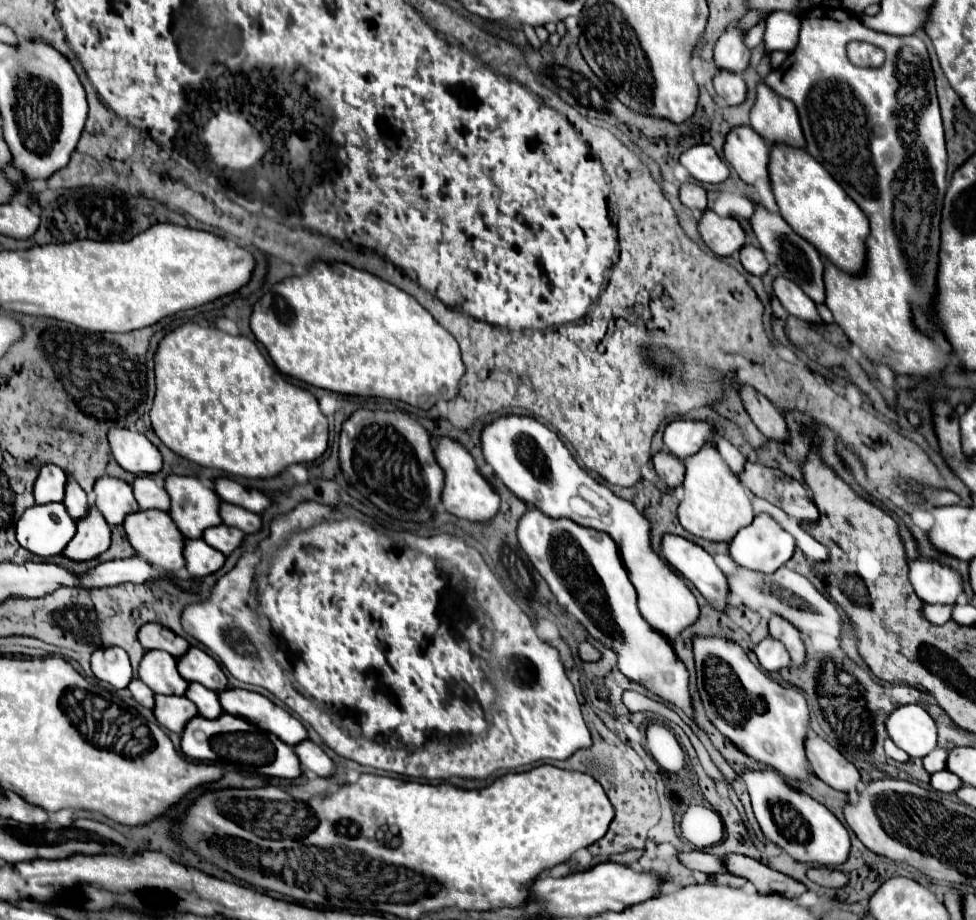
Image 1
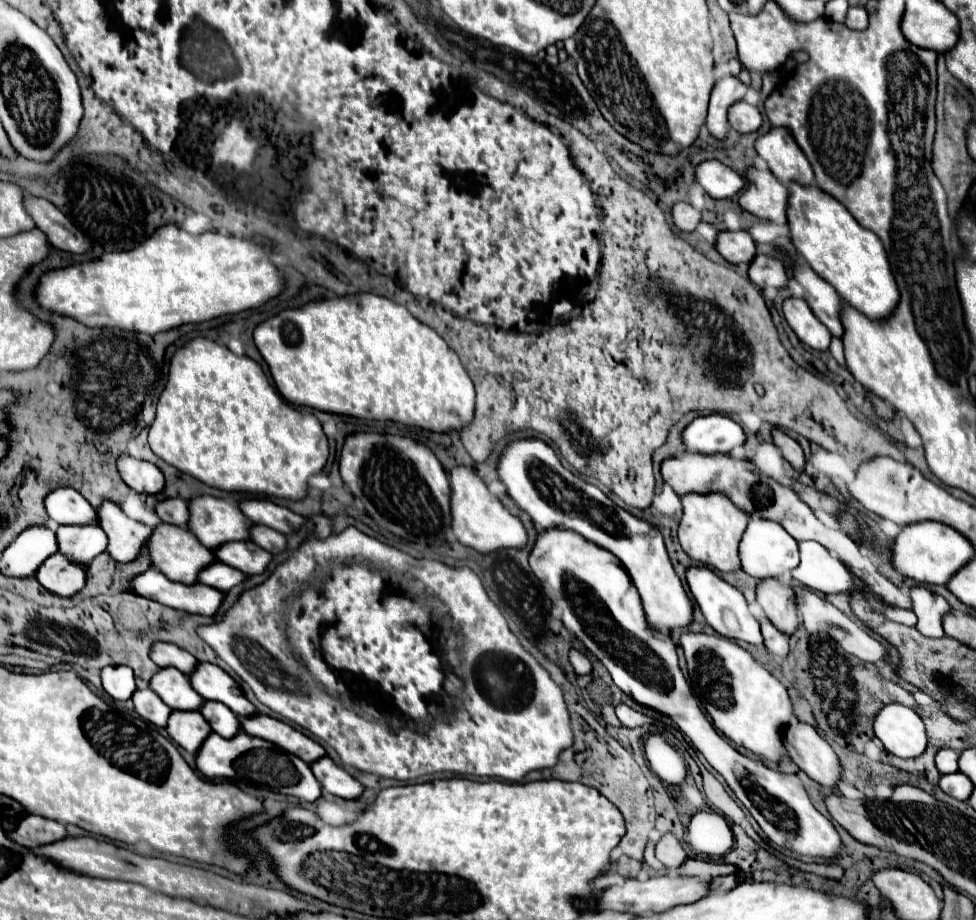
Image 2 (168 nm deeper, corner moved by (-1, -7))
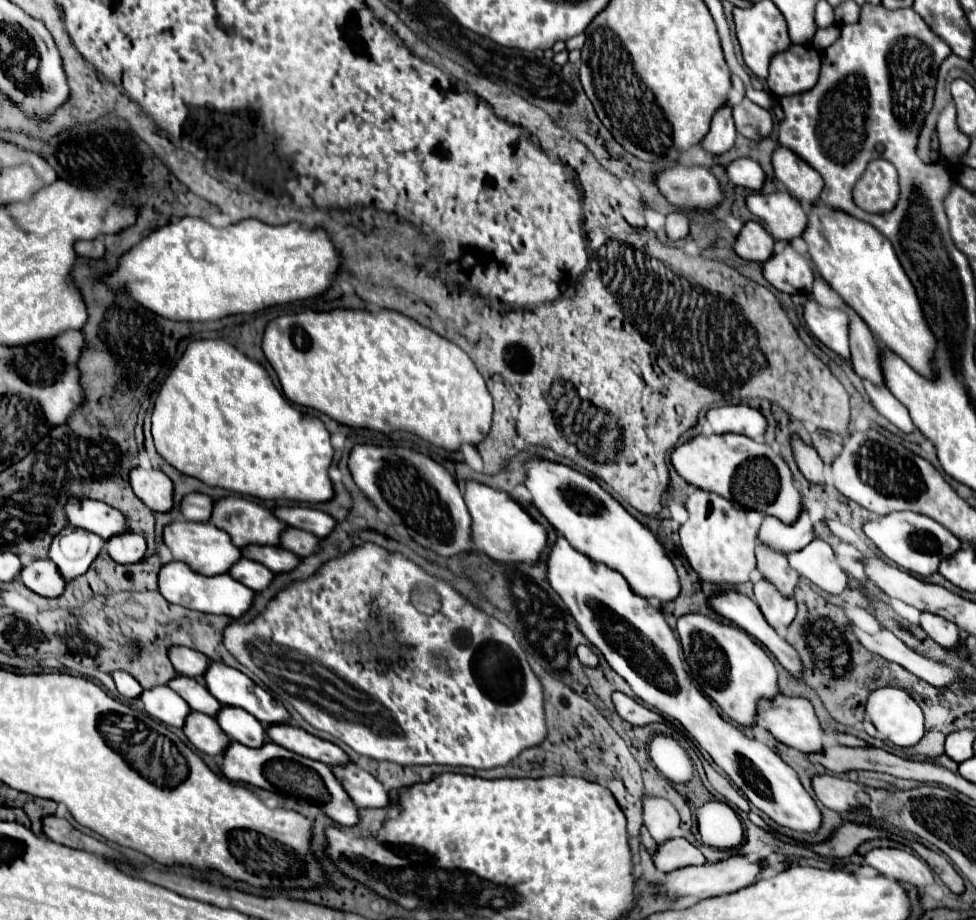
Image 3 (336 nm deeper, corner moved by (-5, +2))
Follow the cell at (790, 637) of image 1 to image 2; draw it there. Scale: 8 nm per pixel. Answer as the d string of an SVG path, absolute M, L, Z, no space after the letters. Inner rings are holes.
M764 580L756 590L756 600L766 612L768 620L782 632L792 636L798 628L796 604L794 604L792 586L784 586L778 580Z

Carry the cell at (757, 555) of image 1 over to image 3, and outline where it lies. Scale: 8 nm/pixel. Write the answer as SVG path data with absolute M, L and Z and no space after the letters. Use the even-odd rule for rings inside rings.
M803 508L800 517L792 525L784 525L776 517L764 517L758 533L760 543L778 549L780 553L804 549L814 539L814 523L810 521L808 509Z

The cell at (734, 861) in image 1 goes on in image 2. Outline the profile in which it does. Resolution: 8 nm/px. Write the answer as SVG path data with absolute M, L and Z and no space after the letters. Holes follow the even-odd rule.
M690 858L682 868L680 874L684 876L698 876L698 878L712 878L712 876L728 876L728 874L736 874L738 868L732 864L716 864L710 860L702 860L702 858Z

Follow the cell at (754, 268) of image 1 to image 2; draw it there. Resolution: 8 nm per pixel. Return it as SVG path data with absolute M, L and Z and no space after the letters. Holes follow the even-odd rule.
M756 254L756 258L748 268L748 276L758 288L768 288L768 286L782 288L786 286L788 280L786 264L780 258L772 258L764 254Z

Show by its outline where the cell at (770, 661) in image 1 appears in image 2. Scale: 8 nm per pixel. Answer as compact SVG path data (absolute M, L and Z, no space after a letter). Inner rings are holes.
M768 620L762 624L762 636L764 636L764 648L778 656L778 658L786 658L788 656L788 636L778 632Z

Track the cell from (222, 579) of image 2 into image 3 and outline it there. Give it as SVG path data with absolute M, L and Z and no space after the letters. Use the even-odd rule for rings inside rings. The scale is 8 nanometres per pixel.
M244 557L230 569L230 575L236 581L240 581L246 587L256 589L256 591L264 591L274 579L274 573L266 565L260 565L258 561L244 559Z

